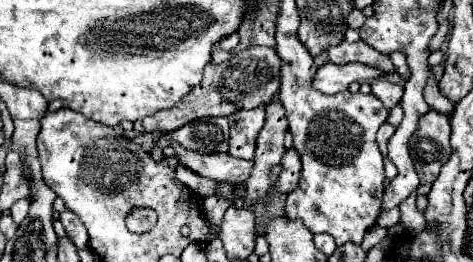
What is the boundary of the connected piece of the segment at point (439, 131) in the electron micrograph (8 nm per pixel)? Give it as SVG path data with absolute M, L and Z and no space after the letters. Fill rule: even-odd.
M430 108L430 112L420 118L420 128L416 128L416 136L412 136L408 146L420 184L432 184L452 154L450 118Z

